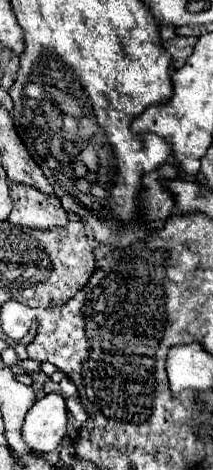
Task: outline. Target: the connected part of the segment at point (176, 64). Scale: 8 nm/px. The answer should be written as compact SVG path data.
M173 37L167 41L167 51L173 57L173 69L179 69L185 65L187 57L193 53L193 47L197 43L197 37Z

